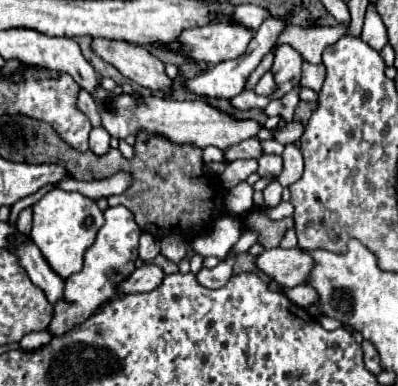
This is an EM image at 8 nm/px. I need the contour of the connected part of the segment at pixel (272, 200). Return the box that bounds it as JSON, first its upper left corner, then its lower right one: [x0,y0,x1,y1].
[262,180,282,206]

